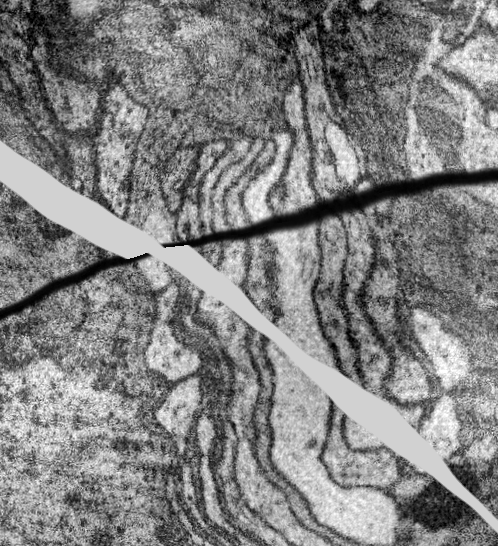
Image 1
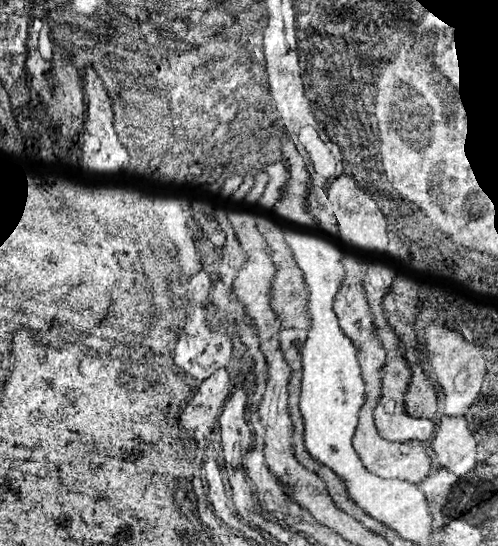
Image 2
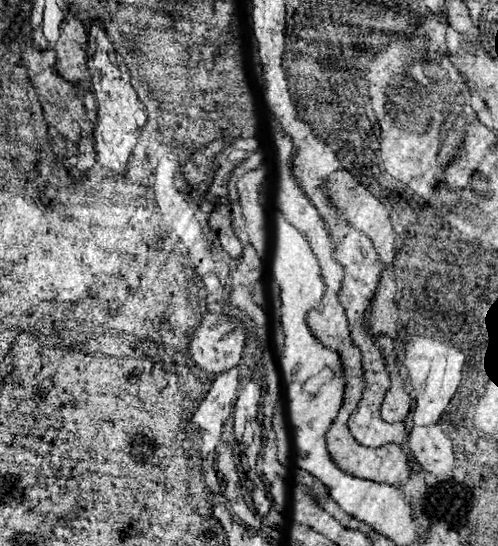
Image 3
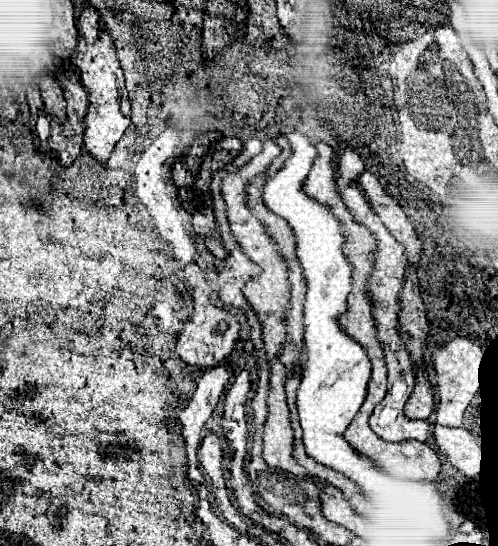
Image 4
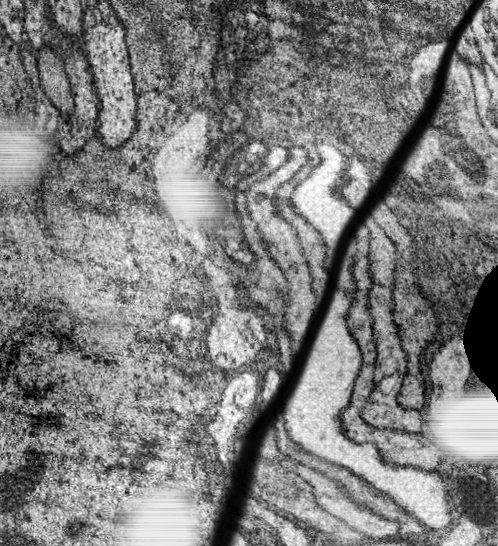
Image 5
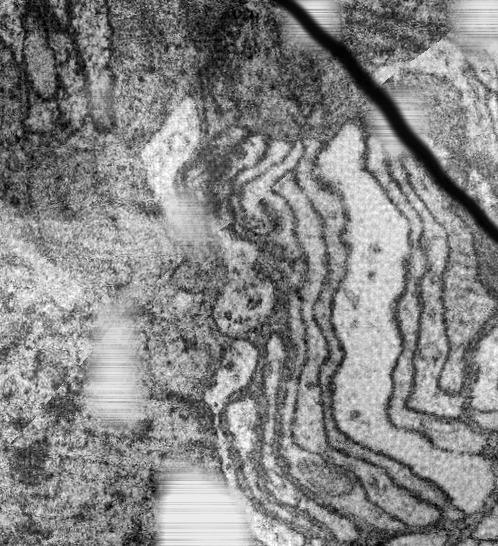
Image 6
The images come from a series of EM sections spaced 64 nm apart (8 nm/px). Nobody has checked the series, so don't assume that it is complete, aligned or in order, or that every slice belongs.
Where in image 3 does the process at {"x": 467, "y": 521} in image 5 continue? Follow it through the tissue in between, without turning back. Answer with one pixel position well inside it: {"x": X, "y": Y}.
{"x": 442, "y": 542}

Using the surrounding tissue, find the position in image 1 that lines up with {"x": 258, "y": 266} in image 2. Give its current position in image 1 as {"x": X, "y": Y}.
{"x": 246, "y": 251}

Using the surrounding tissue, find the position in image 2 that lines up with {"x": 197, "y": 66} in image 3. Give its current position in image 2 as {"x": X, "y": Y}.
{"x": 181, "y": 103}

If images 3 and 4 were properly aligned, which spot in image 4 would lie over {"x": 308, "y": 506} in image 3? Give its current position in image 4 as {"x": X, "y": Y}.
{"x": 327, "y": 505}

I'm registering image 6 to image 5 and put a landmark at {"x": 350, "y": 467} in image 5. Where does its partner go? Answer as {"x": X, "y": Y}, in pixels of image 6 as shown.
{"x": 385, "y": 458}

